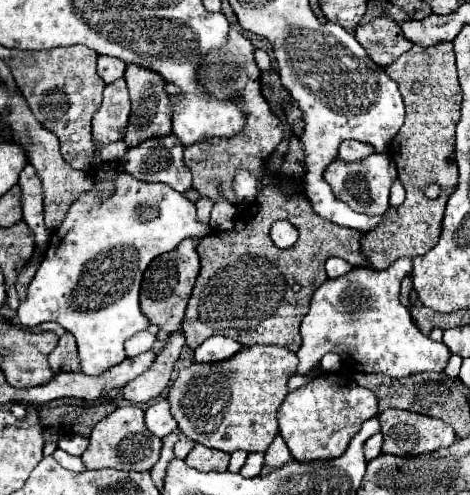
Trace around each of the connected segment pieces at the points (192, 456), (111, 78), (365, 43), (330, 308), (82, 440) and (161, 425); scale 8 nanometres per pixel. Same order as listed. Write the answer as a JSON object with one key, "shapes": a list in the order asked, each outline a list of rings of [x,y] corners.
{"shapes":[[[[194,445],[194,449],[186,457],[186,465],[194,467],[198,471],[226,471],[230,461],[230,453],[222,453],[216,449],[208,449],[204,445]]],[[[98,57],[98,75],[104,79],[104,83],[114,83],[116,79],[120,79],[124,75],[126,63],[122,59],[116,57]]],[[[376,17],[370,23],[364,23],[356,29],[354,37],[366,49],[368,57],[380,67],[390,65],[412,47],[412,43],[402,35],[396,21],[390,17]]],[[[398,259],[388,269],[382,269],[382,271],[368,269],[368,267],[354,267],[344,277],[326,279],[312,295],[310,311],[300,325],[302,345],[298,351],[298,357],[300,357],[298,373],[308,375],[314,367],[318,367],[320,359],[330,351],[338,353],[342,359],[342,365],[356,373],[358,371],[382,373],[382,375],[400,379],[400,377],[416,375],[422,371],[444,371],[450,357],[450,349],[446,349],[444,343],[436,343],[430,337],[422,335],[414,325],[408,309],[400,303],[400,283],[410,273],[412,273],[412,259]]],[[[68,435],[64,439],[58,441],[58,447],[70,455],[82,455],[84,449],[88,447],[88,439],[86,437],[80,437],[80,435]]],[[[160,399],[146,409],[146,427],[160,439],[176,429],[176,421],[170,415],[170,405],[166,399]]]]}

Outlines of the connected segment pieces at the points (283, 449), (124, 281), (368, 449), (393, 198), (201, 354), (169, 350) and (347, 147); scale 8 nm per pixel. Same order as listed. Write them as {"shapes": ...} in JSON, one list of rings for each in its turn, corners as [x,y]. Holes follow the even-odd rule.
{"shapes":[[[[280,435],[270,443],[270,447],[266,451],[266,459],[270,459],[270,463],[264,465],[260,475],[270,475],[270,471],[276,471],[286,461],[292,461],[292,455],[290,455],[290,451],[288,451],[288,447],[286,447],[286,443],[284,443],[284,439]]],[[[110,161],[110,163],[116,163],[116,165],[114,165],[114,167],[110,167],[110,169],[106,169],[106,163],[100,163],[100,165],[94,169],[94,173],[92,173],[92,179],[94,179],[92,189],[90,189],[90,191],[86,191],[86,193],[82,193],[82,195],[80,195],[80,197],[70,205],[70,209],[66,211],[66,217],[64,217],[62,225],[52,233],[52,241],[50,241],[50,245],[48,245],[48,249],[46,249],[44,261],[40,263],[38,273],[34,275],[34,279],[28,283],[28,287],[26,287],[26,297],[24,297],[24,299],[20,299],[20,307],[18,307],[18,311],[16,311],[18,323],[20,323],[22,327],[36,327],[36,325],[40,325],[40,323],[54,321],[54,323],[62,325],[68,333],[72,333],[72,335],[76,337],[78,359],[80,359],[80,373],[90,375],[90,377],[100,377],[102,373],[106,373],[106,371],[110,371],[112,367],[116,367],[118,363],[122,363],[122,361],[126,359],[124,343],[126,343],[132,335],[136,335],[138,331],[146,331],[146,329],[148,329],[148,325],[150,325],[150,323],[148,323],[146,315],[142,315],[142,311],[140,311],[138,291],[140,291],[142,275],[144,275],[146,267],[150,265],[150,261],[152,261],[154,257],[162,255],[162,253],[168,253],[168,251],[176,249],[176,247],[178,247],[178,243],[180,243],[180,241],[184,241],[184,239],[188,239],[188,237],[202,239],[202,237],[204,237],[204,235],[208,235],[208,233],[210,233],[210,229],[212,229],[212,227],[210,227],[210,223],[202,223],[202,221],[198,221],[198,217],[196,217],[196,205],[194,205],[190,199],[186,199],[186,197],[184,197],[184,193],[178,193],[178,191],[174,191],[172,187],[166,187],[164,183],[146,183],[146,181],[134,179],[126,169],[122,169],[122,165],[120,165],[118,161]],[[106,181],[112,181],[112,183],[114,183],[114,187],[116,187],[112,195],[102,195],[102,193],[98,191],[98,185],[102,185],[102,183],[106,183]]],[[[376,433],[376,435],[372,435],[366,443],[364,443],[364,457],[368,459],[368,461],[372,461],[374,457],[378,457],[382,451],[382,435],[380,433]]],[[[394,181],[392,189],[390,189],[390,205],[396,209],[402,205],[402,201],[404,201],[404,187],[400,181]]],[[[210,337],[206,339],[196,351],[194,351],[194,361],[196,363],[210,363],[210,361],[220,361],[228,359],[234,353],[240,351],[240,343],[228,337]]],[[[170,335],[166,347],[162,349],[162,353],[158,353],[152,367],[124,387],[124,399],[130,403],[148,403],[158,397],[170,381],[170,373],[176,359],[180,357],[182,345],[184,335]]],[[[344,141],[342,145],[340,145],[340,151],[338,151],[338,157],[336,157],[336,161],[340,161],[340,163],[354,163],[354,161],[360,161],[360,159],[364,159],[364,157],[368,157],[368,155],[372,155],[374,153],[374,147],[372,145],[366,145],[366,143],[360,143],[360,141]]]]}

